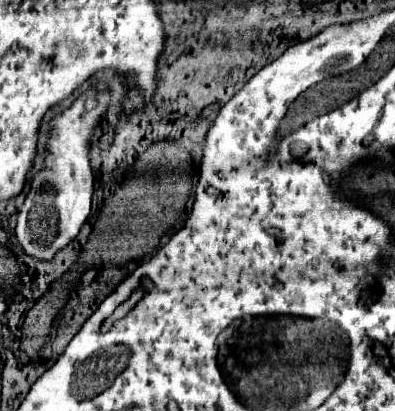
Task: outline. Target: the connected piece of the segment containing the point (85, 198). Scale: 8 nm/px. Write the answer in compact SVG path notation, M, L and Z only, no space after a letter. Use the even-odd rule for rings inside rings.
M101 92L101 108L83 116L83 98L77 98L67 110L55 114L49 120L49 142L47 158L33 170L29 194L17 216L17 238L23 246L23 252L51 260L57 250L65 248L85 224L91 212L93 196L93 170L89 160L89 146L95 128L103 120L103 112L109 108L109 92Z

